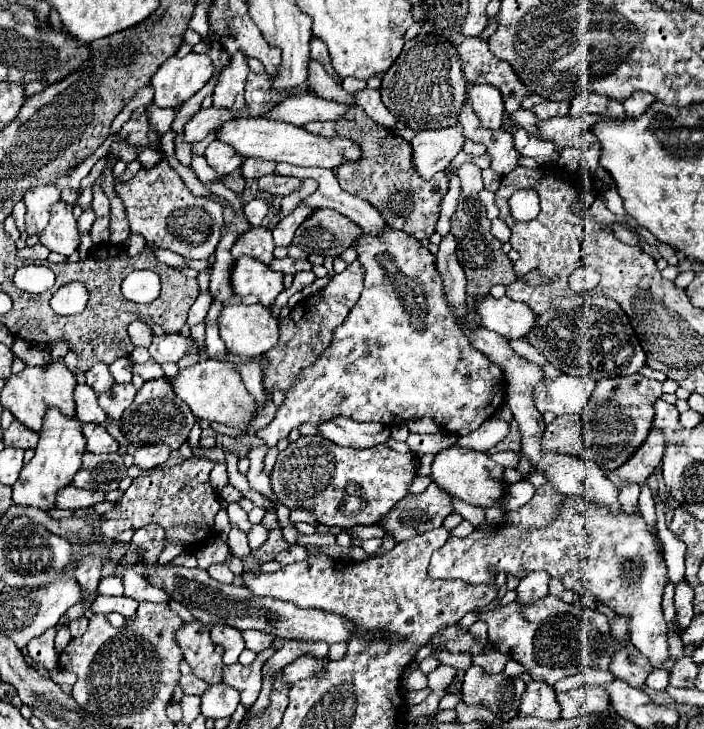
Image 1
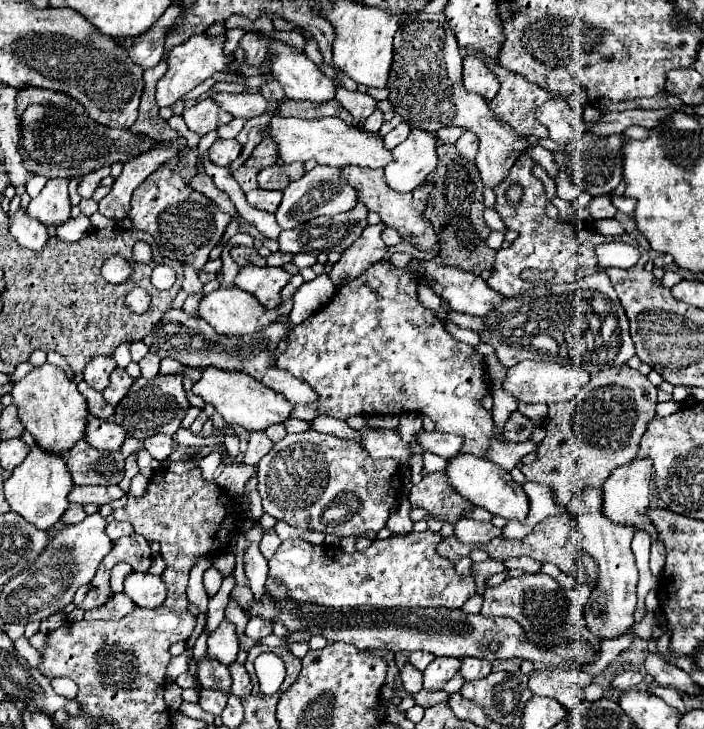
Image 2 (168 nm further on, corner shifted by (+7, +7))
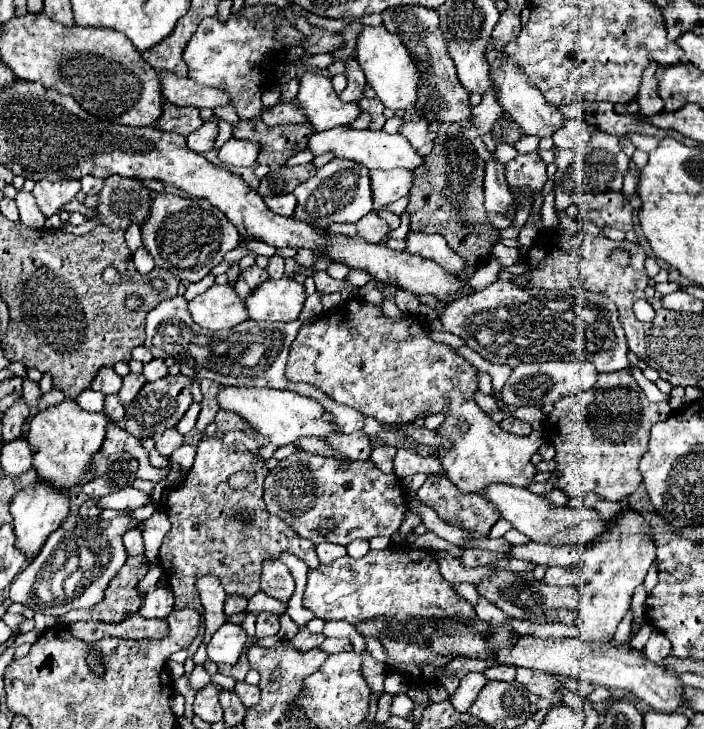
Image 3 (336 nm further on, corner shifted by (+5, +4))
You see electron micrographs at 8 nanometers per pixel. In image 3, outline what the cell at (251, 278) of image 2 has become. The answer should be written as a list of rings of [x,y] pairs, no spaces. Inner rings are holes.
[[[270,278],[246,298],[246,308],[252,320],[290,322],[300,316],[304,300],[304,286],[296,280]]]

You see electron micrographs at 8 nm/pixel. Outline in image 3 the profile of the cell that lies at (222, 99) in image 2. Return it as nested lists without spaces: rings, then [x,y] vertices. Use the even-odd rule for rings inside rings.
[[[162,72],[162,92],[170,104],[176,106],[194,106],[194,108],[216,108],[226,106],[228,96],[208,86],[200,86],[192,82],[188,76],[178,78],[172,72]]]

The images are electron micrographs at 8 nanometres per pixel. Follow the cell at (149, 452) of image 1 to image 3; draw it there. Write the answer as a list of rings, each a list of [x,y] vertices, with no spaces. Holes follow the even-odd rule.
[[[168,428],[164,430],[164,434],[158,438],[156,442],[156,450],[162,456],[170,456],[176,448],[180,448],[184,444],[184,436],[180,436],[180,432],[176,432],[176,428]]]

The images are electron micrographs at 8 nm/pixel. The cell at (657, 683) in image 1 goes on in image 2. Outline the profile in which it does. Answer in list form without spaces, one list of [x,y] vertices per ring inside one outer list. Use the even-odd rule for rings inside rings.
[[[624,671],[622,675],[618,675],[618,677],[612,681],[612,685],[614,685],[616,689],[626,691],[626,689],[630,689],[632,685],[638,685],[642,679],[644,679],[644,675],[638,673],[638,671]]]

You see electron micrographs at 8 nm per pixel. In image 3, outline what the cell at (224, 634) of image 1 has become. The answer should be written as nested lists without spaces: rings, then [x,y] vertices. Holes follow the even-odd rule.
[[[222,624],[220,630],[214,632],[212,640],[208,642],[208,660],[214,664],[230,664],[234,666],[244,650],[248,636],[238,624]]]

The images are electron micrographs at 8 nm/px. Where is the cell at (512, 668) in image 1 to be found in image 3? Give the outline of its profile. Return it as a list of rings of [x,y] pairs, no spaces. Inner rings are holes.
[[[496,664],[484,672],[486,680],[504,680],[504,682],[512,682],[514,674],[516,674],[516,668],[506,664]]]

